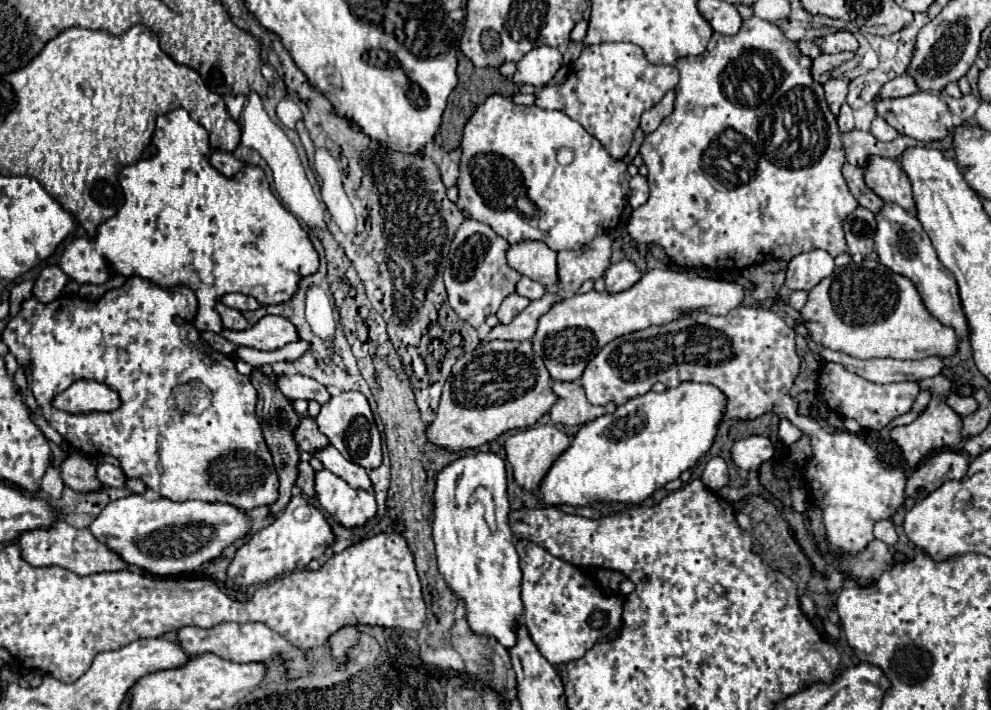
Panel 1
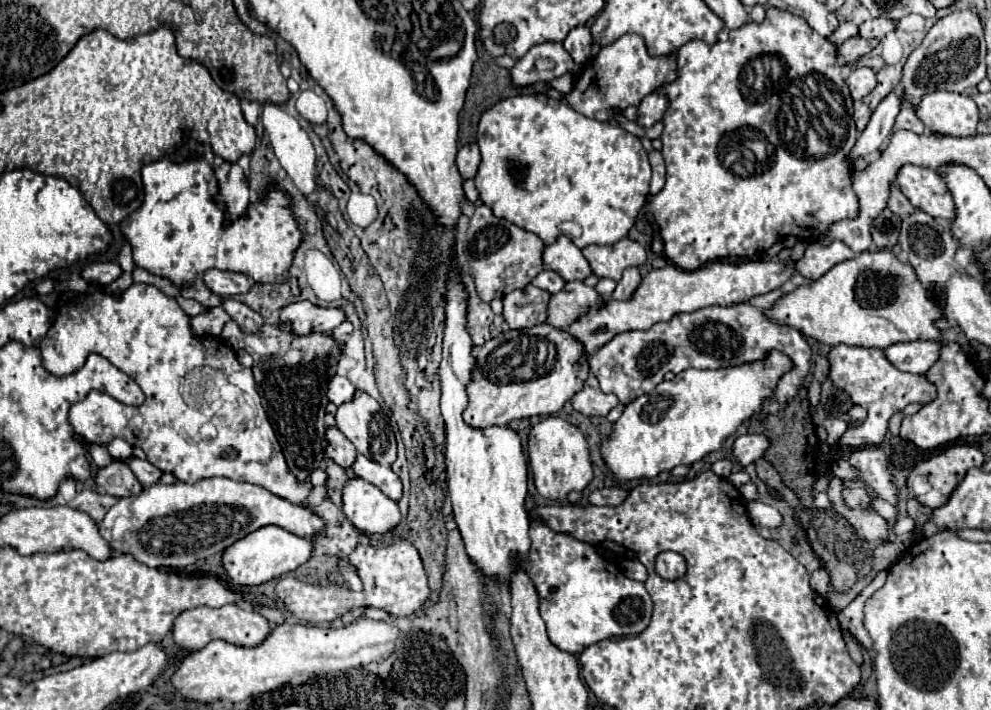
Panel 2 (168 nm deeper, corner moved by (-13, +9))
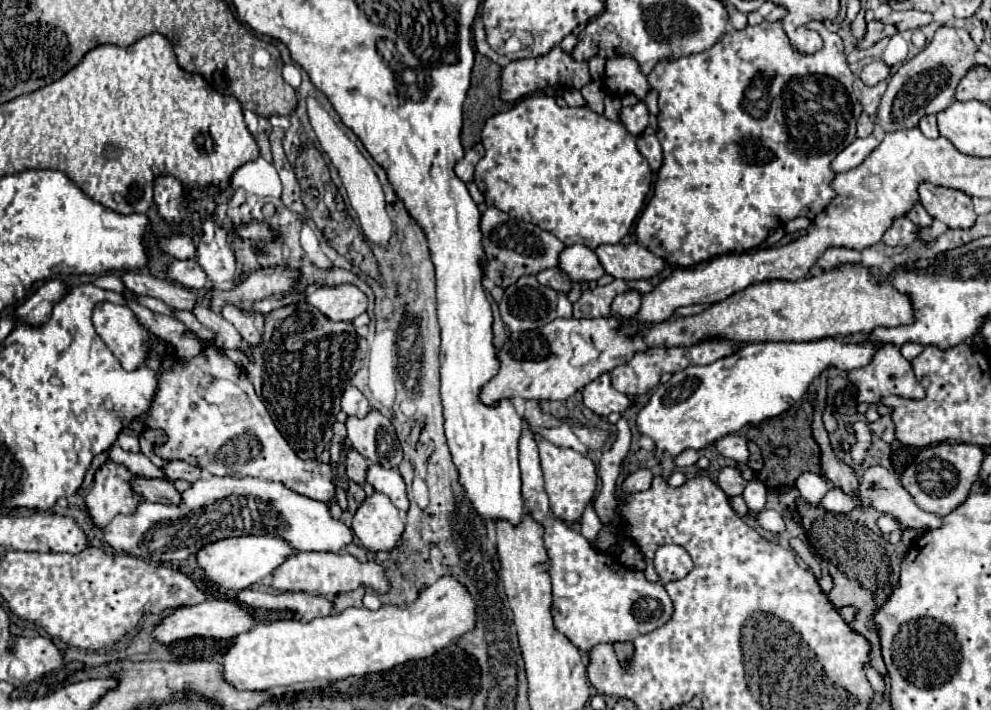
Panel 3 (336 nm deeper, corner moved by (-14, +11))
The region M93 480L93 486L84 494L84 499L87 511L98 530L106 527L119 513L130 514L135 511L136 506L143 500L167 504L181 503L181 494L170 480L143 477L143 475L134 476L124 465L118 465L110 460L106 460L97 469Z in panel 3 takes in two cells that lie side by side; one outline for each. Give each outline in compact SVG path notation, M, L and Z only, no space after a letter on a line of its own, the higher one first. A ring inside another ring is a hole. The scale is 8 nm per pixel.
M110 460L97 469L93 486L84 494L87 511L96 529L102 530L119 513L132 513L143 501L130 486L134 477L124 465Z
M135 476L130 481L130 486L134 493L150 502L160 502L167 504L181 503L181 494L175 489L170 480L162 478Z

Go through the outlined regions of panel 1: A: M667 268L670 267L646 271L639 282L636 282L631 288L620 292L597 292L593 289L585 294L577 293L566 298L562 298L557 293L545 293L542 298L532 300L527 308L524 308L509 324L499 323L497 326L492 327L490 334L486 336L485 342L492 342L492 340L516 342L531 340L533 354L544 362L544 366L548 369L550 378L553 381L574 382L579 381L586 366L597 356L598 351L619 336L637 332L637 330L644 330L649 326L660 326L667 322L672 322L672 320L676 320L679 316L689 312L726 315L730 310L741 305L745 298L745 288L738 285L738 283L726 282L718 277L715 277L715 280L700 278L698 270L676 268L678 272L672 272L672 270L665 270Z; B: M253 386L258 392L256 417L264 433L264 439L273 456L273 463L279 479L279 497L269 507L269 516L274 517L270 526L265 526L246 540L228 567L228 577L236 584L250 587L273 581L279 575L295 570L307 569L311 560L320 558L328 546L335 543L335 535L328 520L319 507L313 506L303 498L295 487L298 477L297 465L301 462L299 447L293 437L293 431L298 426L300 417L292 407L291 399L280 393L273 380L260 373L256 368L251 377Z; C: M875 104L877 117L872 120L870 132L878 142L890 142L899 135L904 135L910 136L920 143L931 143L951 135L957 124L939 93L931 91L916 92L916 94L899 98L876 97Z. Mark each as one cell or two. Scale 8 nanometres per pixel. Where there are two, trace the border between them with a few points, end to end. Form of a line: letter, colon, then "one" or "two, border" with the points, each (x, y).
A: two, border (562, 298), (539, 316), (536, 320), (535, 332), (531, 339)
B: two, border (294, 491), (287, 504), (274, 517)
C: two, border (877, 117), (881, 117), (899, 134)

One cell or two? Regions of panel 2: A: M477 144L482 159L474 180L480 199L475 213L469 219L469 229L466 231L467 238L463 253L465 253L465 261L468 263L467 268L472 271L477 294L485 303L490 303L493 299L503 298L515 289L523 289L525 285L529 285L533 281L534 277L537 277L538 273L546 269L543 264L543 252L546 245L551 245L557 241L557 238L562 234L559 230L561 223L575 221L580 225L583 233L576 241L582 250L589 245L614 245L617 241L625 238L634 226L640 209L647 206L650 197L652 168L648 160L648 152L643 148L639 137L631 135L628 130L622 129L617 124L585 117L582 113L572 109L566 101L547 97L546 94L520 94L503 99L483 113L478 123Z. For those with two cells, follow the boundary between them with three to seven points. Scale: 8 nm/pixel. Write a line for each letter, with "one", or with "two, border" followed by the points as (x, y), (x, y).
A: two, border (479, 203), (485, 204), (497, 216), (534, 232), (544, 242), (545, 246)

